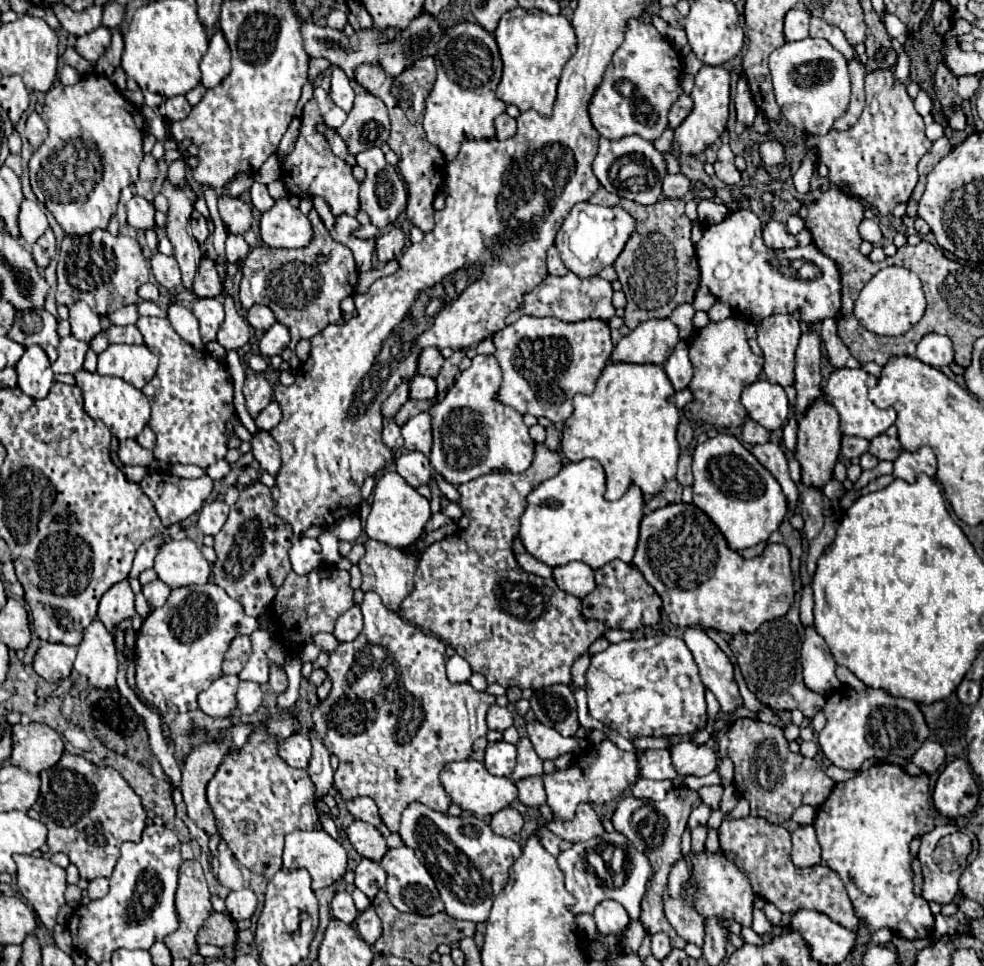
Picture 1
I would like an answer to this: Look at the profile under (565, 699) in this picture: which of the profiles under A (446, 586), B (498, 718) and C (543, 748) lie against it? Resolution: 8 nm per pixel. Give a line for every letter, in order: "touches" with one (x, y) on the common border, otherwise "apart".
A: touches (552, 685)
B: apart
C: touches (554, 729)

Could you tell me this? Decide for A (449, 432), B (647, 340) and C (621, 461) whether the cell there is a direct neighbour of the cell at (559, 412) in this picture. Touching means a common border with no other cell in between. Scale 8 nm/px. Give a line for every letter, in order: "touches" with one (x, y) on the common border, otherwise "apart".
A: touches (500, 387)
B: touches (611, 354)
C: touches (584, 394)

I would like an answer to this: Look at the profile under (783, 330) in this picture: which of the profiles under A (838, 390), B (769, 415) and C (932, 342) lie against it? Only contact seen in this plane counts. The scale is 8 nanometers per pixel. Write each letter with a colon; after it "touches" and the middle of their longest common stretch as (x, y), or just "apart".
A: apart
B: touches (773, 383)
C: apart

